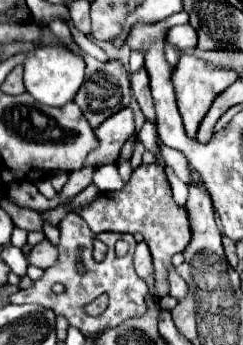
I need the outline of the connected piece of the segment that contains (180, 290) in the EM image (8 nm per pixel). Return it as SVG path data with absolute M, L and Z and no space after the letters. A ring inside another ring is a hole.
M174 266L168 268L168 282L170 282L170 294L176 296L178 300L182 300L188 294L188 284L178 276Z

